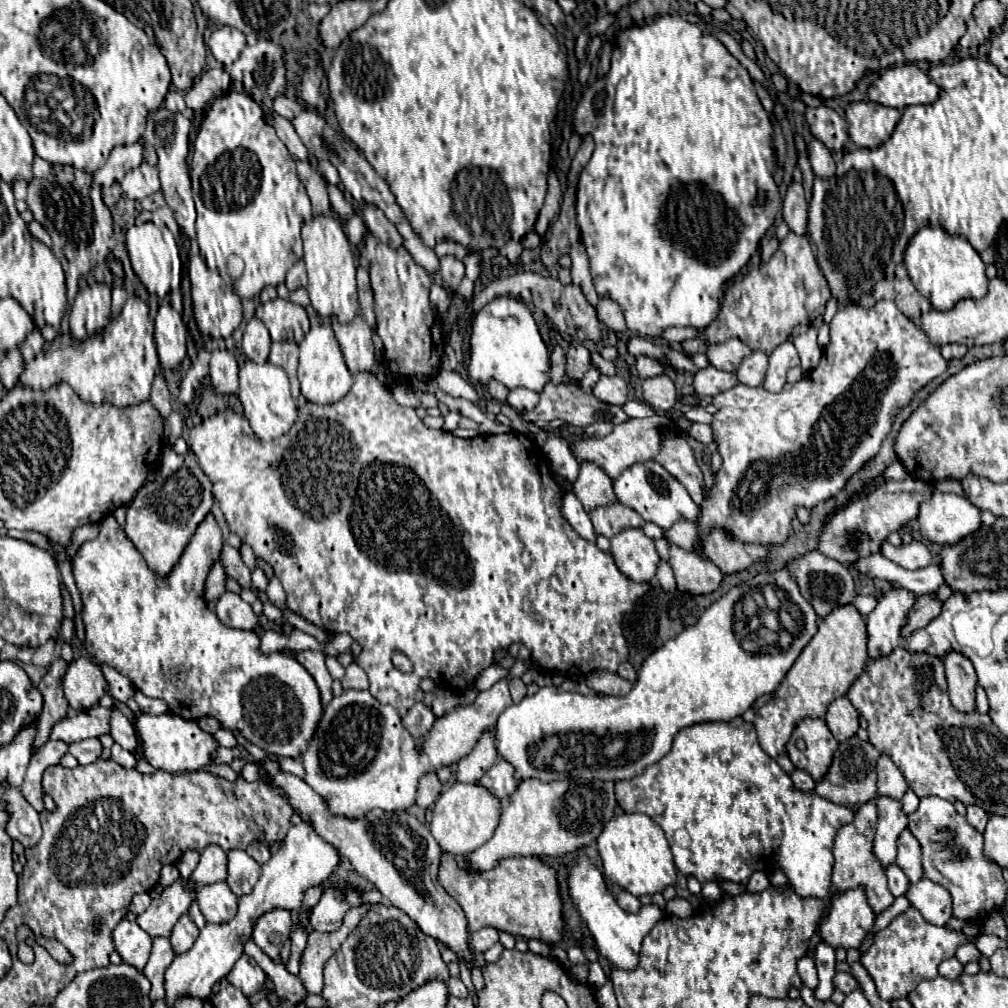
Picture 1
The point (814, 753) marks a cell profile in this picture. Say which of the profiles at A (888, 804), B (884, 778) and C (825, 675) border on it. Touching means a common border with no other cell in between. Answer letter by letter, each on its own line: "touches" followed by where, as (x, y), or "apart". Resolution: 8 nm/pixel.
A: apart
B: apart
C: touches (795, 727)

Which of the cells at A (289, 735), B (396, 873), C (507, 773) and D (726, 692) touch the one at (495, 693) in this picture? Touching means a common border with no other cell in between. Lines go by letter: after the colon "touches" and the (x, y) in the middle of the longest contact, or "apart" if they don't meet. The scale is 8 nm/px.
A: touches (313, 733)
B: touches (346, 816)
C: apart
D: touches (499, 715)

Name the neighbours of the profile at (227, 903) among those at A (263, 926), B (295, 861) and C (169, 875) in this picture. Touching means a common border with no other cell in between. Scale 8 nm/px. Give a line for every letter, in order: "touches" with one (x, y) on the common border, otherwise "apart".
A: apart
B: touches (230, 918)
C: apart

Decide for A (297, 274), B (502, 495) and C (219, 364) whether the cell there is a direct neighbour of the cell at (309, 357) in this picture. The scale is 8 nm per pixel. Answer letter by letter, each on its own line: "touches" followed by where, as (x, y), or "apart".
A: apart
B: touches (330, 402)
C: apart

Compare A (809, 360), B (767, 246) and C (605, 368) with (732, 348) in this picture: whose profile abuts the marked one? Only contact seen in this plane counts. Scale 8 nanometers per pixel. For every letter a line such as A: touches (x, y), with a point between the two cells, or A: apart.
A: apart
B: apart
C: apart

